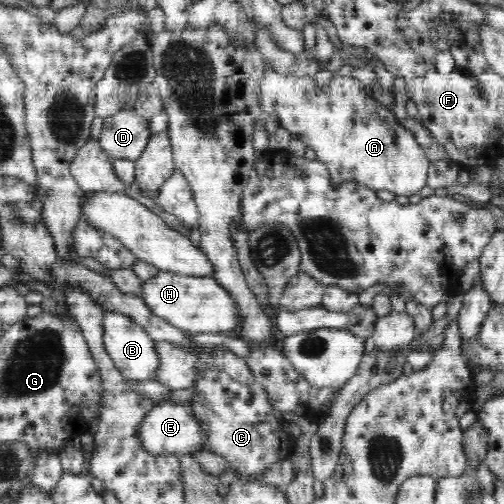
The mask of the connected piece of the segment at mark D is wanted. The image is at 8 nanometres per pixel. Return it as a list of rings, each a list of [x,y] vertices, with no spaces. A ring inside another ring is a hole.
[[[135,108],[124,109],[104,119],[99,143],[113,159],[138,160],[153,133],[150,121]]]

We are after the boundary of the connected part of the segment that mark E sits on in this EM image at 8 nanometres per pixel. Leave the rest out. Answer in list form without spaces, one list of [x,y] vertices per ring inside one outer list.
[[[161,401],[149,410],[138,428],[140,446],[152,454],[188,454],[204,449],[206,431],[202,429],[196,413],[188,404],[177,404],[170,401]]]

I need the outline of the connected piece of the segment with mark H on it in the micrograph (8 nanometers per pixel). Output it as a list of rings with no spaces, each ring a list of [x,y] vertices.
[[[161,271],[143,284],[143,302],[157,317],[185,332],[229,332],[240,327],[240,313],[233,297],[213,276],[184,276]]]

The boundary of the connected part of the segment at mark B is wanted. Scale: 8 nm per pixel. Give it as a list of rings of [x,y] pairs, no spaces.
[[[106,308],[102,327],[104,327],[104,334],[102,334],[104,347],[126,380],[143,382],[156,377],[156,372],[160,367],[160,358],[155,351],[152,337],[142,326],[136,324],[129,316]]]

